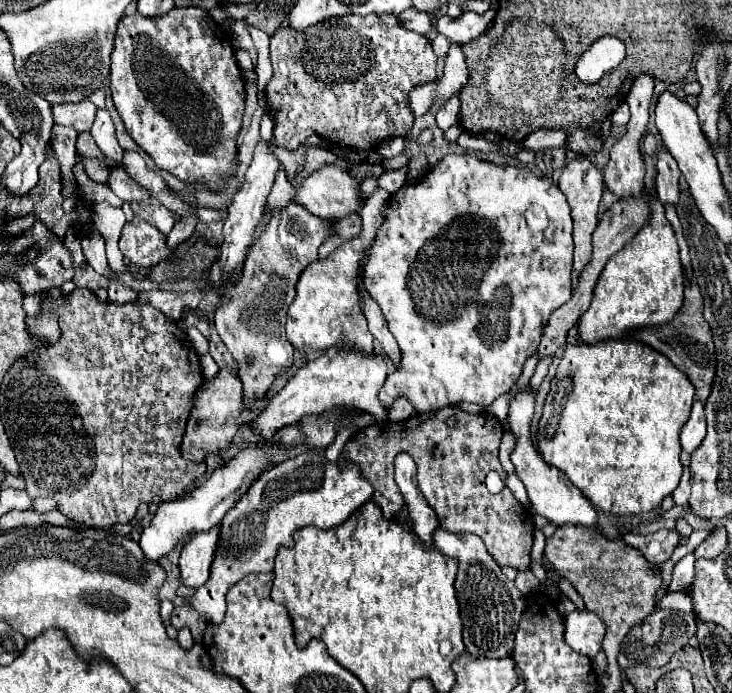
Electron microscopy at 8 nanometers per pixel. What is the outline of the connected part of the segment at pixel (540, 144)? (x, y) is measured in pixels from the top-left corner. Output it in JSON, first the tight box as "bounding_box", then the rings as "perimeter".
{"bounding_box":[524,129,566,153],"perimeter":[[[538,129],[534,133],[530,133],[526,139],[524,139],[524,149],[528,151],[534,151],[534,153],[542,153],[546,149],[552,149],[552,147],[562,147],[566,141],[566,133],[564,131],[546,131],[546,129]]]}

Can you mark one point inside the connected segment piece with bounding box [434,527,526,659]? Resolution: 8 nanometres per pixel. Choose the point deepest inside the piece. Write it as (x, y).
(491, 607)

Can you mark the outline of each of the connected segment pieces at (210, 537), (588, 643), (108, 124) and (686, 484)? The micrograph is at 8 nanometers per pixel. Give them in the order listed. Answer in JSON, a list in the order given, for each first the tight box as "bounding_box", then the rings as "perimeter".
[{"bounding_box":[180,527,218,589],"perimeter":[[[218,527],[210,529],[208,533],[196,533],[182,549],[180,553],[180,579],[182,585],[200,589],[208,575],[212,565],[212,555],[218,541]]]},{"bounding_box":[564,611,604,659],"perimeter":[[[574,611],[566,617],[564,641],[580,655],[590,655],[590,659],[594,659],[602,647],[604,633],[600,617],[592,611]]]},{"bounding_box":[92,109,124,162],"perimeter":[[[106,109],[98,111],[94,127],[92,127],[92,137],[94,137],[96,145],[108,159],[115,162],[122,161],[124,151],[119,146],[112,117]]]},{"bounding_box":[672,469,690,507],"perimeter":[[[684,469],[680,483],[674,489],[674,493],[672,493],[672,499],[674,499],[676,505],[684,505],[686,507],[688,505],[688,497],[690,497],[690,473],[688,473],[688,469]]]}]

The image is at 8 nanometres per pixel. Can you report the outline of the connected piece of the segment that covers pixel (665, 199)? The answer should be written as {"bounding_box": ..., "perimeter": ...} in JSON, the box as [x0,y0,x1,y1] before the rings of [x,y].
{"bounding_box":[656,149,680,205],"perimeter":[[[662,149],[658,155],[658,175],[656,175],[656,191],[658,191],[658,199],[662,205],[678,205],[680,199],[680,169],[674,161],[674,157]]]}

